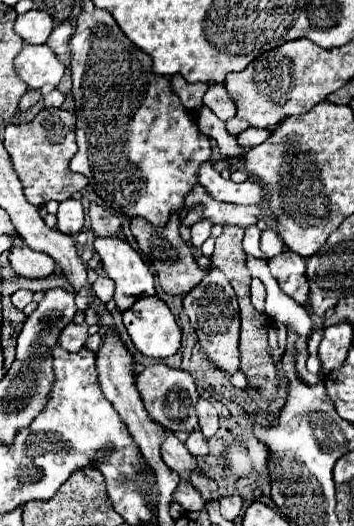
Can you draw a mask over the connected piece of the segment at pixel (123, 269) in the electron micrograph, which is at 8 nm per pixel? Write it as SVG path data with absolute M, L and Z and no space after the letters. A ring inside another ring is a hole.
M102 239L94 241L96 253L104 263L104 271L116 281L114 301L120 311L128 311L136 299L146 295L156 295L154 277L142 257L122 239Z

